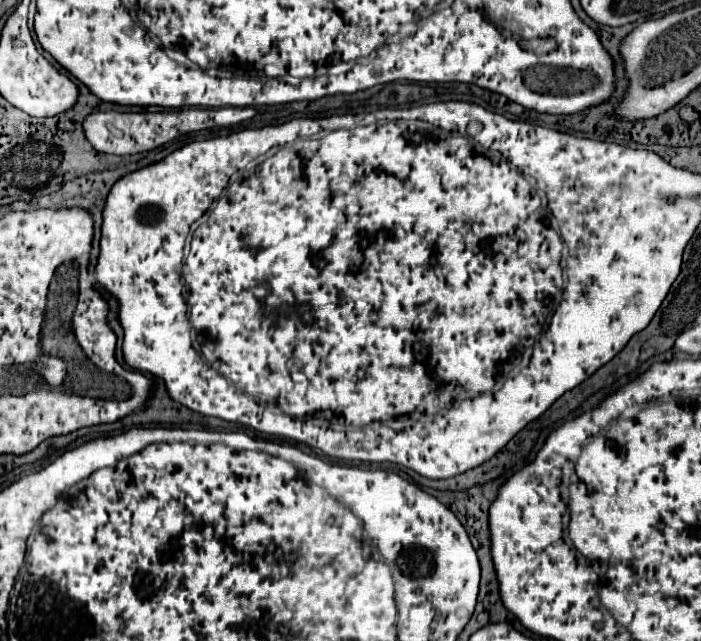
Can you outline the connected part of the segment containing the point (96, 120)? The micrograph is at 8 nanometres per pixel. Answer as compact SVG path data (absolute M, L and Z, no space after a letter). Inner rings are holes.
M186 107L186 109L168 109L168 111L154 111L154 113L150 113L150 111L140 111L140 113L106 111L106 113L88 115L84 121L84 129L86 129L86 137L94 145L94 149L100 149L102 153L114 153L114 155L130 155L130 153L142 153L142 151L160 147L184 133L212 129L212 127L230 127L244 119L252 119L254 115L256 115L256 111L250 107L246 107L246 109Z

